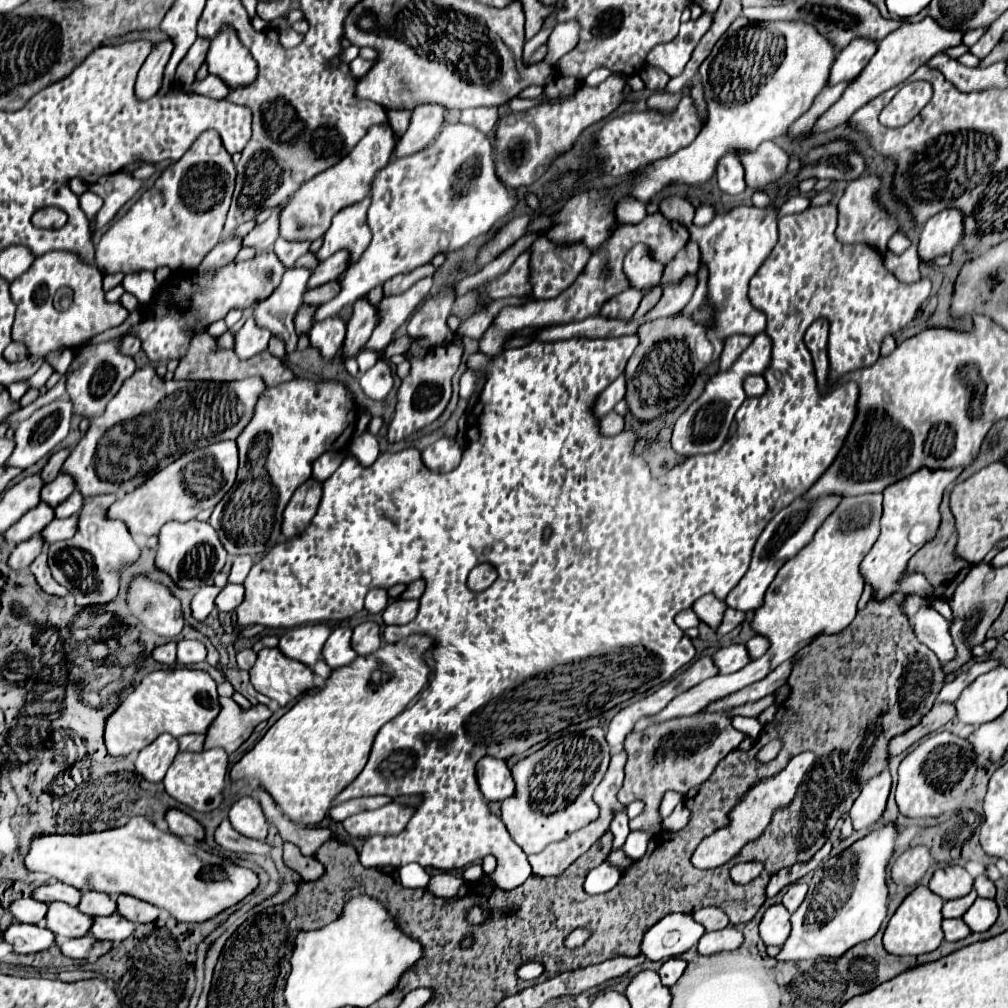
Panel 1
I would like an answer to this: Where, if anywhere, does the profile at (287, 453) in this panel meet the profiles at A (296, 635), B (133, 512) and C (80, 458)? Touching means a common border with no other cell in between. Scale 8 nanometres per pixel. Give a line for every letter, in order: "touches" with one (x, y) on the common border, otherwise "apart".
A: apart
B: touches (236, 475)
C: touches (254, 413)

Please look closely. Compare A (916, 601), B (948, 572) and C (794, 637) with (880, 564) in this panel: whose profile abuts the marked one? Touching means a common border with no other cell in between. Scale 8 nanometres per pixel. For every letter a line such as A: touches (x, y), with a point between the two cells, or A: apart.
A: touches (919, 595)
B: touches (925, 543)
C: touches (869, 551)

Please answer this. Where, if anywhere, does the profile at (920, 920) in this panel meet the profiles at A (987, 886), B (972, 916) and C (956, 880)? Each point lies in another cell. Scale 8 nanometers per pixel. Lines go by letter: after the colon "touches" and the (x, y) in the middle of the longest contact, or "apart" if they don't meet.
A: apart
B: apart
C: touches (935, 893)

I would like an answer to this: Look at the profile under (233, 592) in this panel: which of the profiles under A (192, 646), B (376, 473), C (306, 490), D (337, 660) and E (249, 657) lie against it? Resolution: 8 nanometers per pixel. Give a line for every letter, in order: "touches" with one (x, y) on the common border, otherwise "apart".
A: apart
B: touches (241, 601)
C: apart
D: apart
E: apart

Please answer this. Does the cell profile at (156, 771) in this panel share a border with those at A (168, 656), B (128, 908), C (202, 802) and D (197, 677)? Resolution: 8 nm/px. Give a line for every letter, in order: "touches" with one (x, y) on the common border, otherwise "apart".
A: apart
B: apart
C: touches (169, 765)
D: touches (156, 737)

